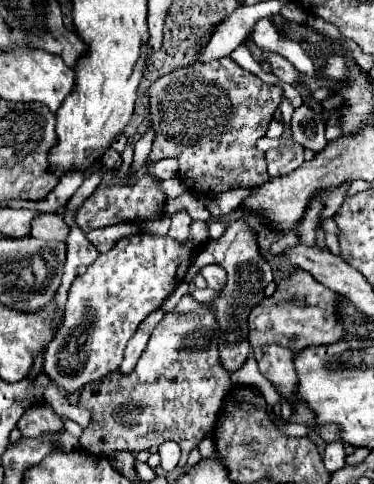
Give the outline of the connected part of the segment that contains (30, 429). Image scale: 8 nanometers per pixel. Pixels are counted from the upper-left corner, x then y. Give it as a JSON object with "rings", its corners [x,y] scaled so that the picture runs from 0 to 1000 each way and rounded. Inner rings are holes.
{"rings":[[[134,837],[86,841],[48,870],[48,886],[64,903],[107,903],[112,895],[166,886],[166,866],[144,853]]]}

